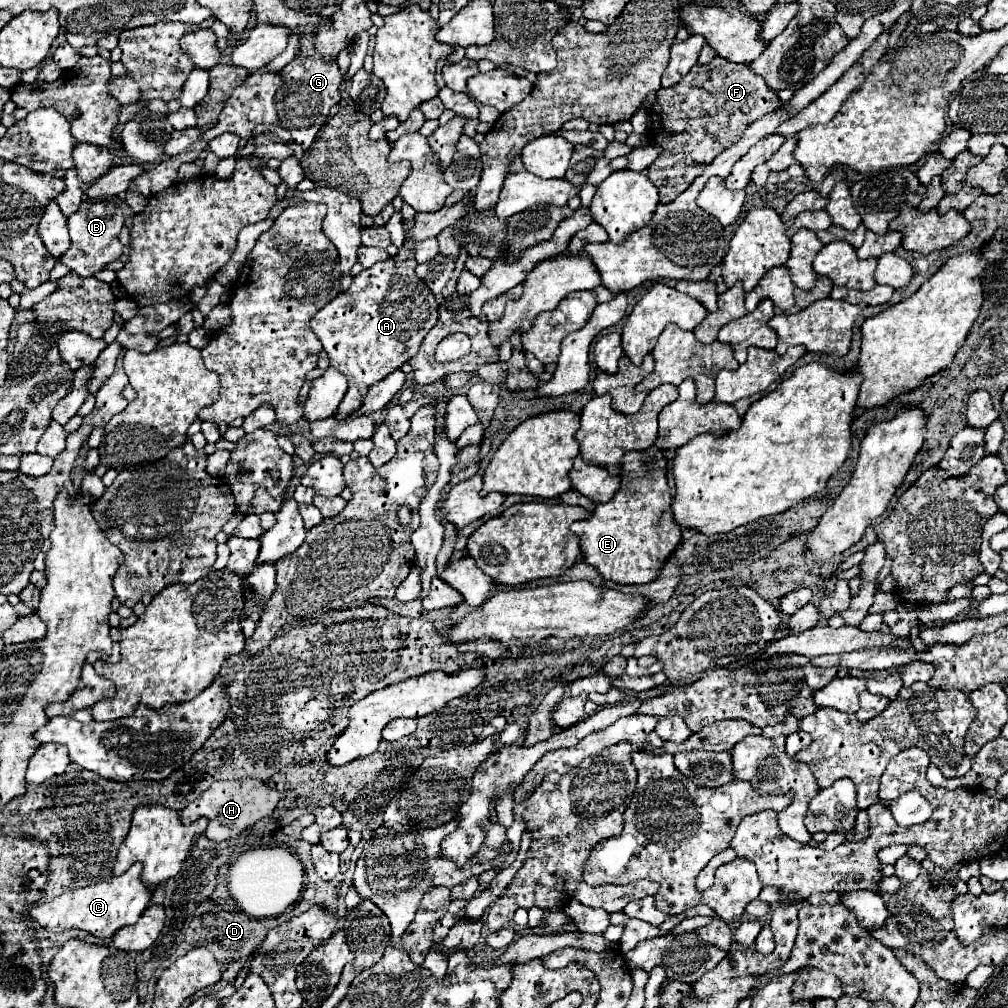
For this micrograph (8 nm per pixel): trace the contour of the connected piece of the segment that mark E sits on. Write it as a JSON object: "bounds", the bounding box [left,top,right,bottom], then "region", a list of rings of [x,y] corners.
{"bounds":[571,444,681,584],"region":[[[653,444],[647,450],[627,452],[623,458],[619,492],[609,502],[597,504],[587,520],[573,522],[571,532],[581,540],[585,562],[595,566],[603,580],[645,584],[657,576],[659,566],[681,542],[681,530],[673,524],[673,496],[667,486],[667,458],[663,450]]]}

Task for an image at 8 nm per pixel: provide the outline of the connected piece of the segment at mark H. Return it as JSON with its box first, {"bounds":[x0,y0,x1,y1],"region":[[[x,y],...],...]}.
{"bounds":[181,778,279,840],"region":[[[241,778],[241,780],[229,780],[229,782],[213,782],[205,792],[199,794],[193,802],[189,802],[181,812],[181,822],[191,824],[193,820],[207,816],[209,826],[205,836],[209,840],[225,840],[241,834],[255,822],[259,822],[265,816],[271,816],[279,802],[279,792],[275,788],[269,788],[265,782],[255,778]]]}

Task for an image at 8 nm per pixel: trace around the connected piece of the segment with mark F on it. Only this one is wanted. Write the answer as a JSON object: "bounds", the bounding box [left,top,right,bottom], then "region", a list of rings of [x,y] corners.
{"bounds":[649,56,781,204],"region":[[[715,56],[709,64],[695,64],[695,70],[679,82],[679,86],[661,88],[657,92],[655,104],[649,110],[651,126],[649,126],[649,140],[653,146],[661,148],[661,154],[655,158],[655,162],[649,166],[649,180],[659,188],[659,198],[663,204],[673,202],[681,192],[685,192],[691,182],[703,174],[703,170],[729,146],[733,146],[745,132],[749,124],[753,124],[757,118],[765,116],[767,112],[773,112],[781,106],[781,100],[775,90],[771,90],[763,76],[749,70],[747,64],[735,64],[729,60],[723,60],[721,56]]]}

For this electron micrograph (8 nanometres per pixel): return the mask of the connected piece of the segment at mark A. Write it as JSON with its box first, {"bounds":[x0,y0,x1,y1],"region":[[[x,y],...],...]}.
{"bounds":[311,258,437,418],"region":[[[415,258],[407,262],[377,262],[355,276],[345,294],[339,294],[313,316],[311,328],[329,354],[331,368],[345,374],[349,380],[349,390],[335,418],[351,414],[375,382],[409,362],[419,352],[421,340],[437,324],[435,296],[425,282],[415,276],[415,266]]]}

